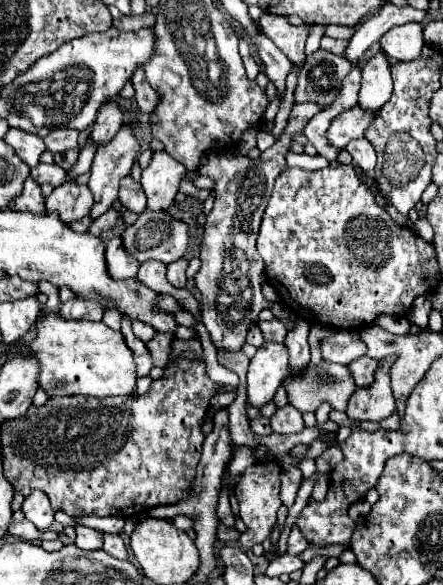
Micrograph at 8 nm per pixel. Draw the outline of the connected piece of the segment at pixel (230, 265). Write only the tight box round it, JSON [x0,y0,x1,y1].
[195,102,323,350]

